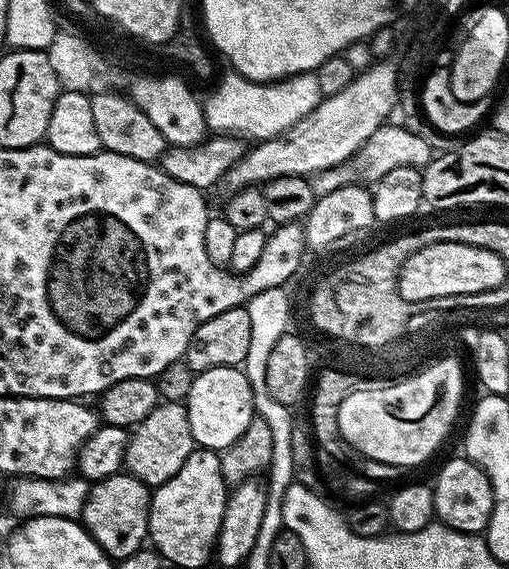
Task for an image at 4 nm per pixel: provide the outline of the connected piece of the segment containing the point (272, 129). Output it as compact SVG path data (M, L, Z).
M229 71L229 74L226 75L225 78L222 79L221 82L218 83L217 86L213 89L213 94L208 98L207 96L204 98L203 104L205 106L205 124L208 126L210 130L214 134L217 135L240 135L242 138L250 139L249 137L253 137L252 140L254 142L258 141L268 141L271 137L277 137L281 133L285 133L288 131L291 126L295 123L299 123L299 119L303 119L303 115L307 115L312 111L318 101L322 98L321 92L319 91L319 83L317 82L316 76L312 72L308 73L299 73L295 77L287 77L284 81L270 81L268 83L264 81L252 81L251 79L247 79L242 75L242 73L236 71Z

